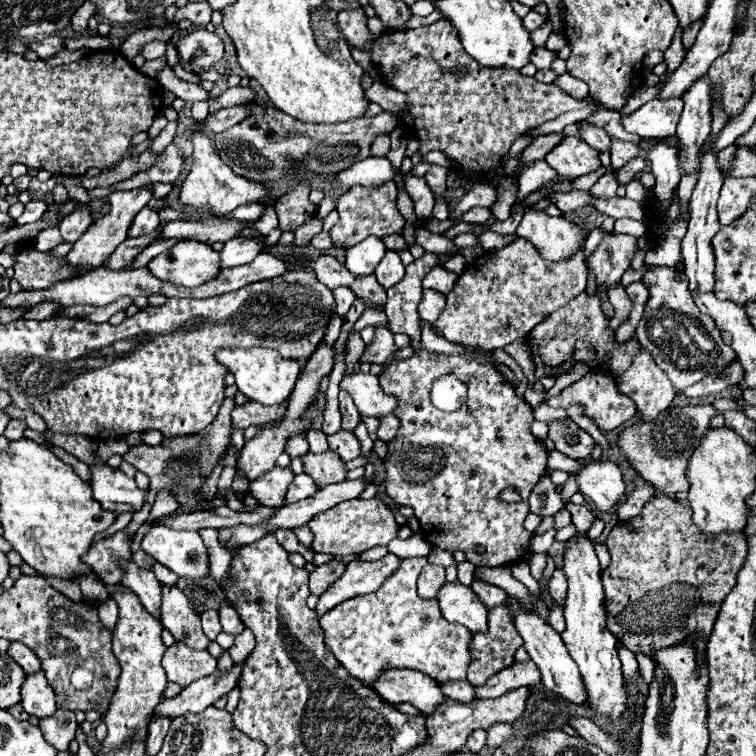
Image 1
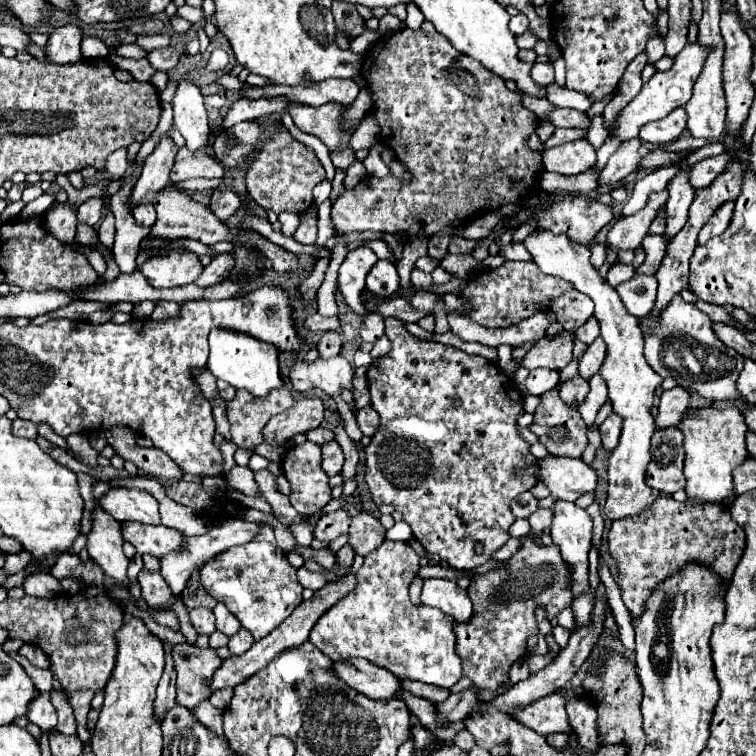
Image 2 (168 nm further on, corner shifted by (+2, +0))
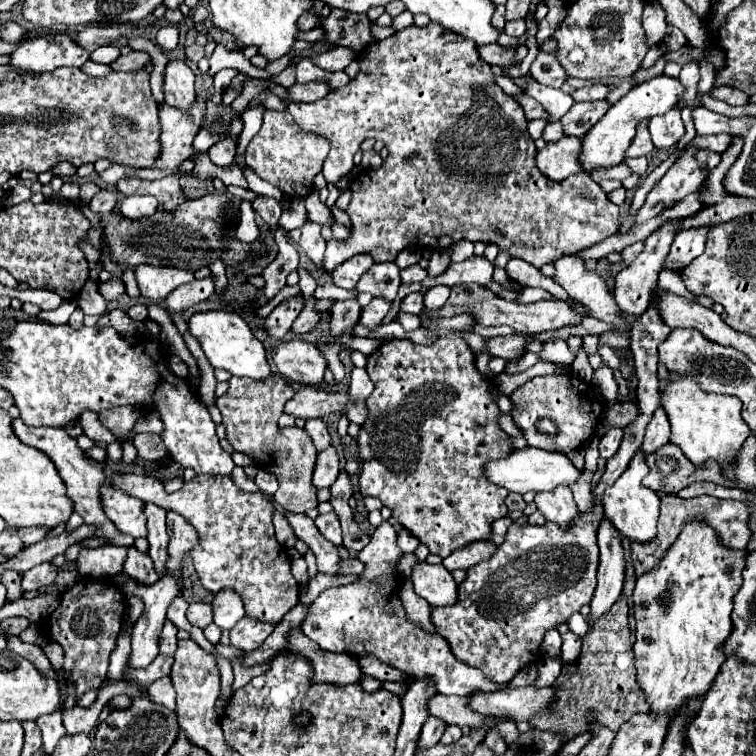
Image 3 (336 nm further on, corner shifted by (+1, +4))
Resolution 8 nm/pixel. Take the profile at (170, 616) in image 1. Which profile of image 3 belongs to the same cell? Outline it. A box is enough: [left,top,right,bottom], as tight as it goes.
[123,547,159,585]

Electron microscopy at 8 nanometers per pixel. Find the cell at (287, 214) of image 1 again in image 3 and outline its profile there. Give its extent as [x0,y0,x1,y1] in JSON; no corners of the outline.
[245,109,329,201]

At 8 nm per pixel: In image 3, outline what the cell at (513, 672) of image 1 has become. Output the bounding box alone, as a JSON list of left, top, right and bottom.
[419,717,447,749]

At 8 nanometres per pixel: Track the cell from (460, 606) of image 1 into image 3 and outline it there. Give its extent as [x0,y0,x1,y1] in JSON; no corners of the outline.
[411,561,459,607]

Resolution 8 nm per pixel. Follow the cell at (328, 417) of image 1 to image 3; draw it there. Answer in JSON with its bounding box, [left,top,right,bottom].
[305,419,331,451]

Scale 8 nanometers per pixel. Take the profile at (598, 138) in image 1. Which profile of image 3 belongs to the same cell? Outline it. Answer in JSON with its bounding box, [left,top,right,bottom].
[517,95,549,121]

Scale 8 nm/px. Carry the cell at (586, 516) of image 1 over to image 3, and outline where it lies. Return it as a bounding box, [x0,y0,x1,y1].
[535,487,579,529]

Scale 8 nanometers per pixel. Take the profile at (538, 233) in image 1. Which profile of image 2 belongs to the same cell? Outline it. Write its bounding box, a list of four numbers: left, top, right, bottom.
[524,231,662,521]

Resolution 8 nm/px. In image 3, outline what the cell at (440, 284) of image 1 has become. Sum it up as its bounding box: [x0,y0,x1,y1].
[401,265,427,283]

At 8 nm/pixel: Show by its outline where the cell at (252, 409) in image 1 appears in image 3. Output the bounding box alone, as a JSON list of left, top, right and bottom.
[217,375,319,513]

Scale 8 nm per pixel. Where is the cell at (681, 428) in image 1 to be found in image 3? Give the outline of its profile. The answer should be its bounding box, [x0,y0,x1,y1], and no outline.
[643,443,735,493]

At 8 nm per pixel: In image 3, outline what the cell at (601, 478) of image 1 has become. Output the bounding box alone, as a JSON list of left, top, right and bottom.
[487,447,581,493]

